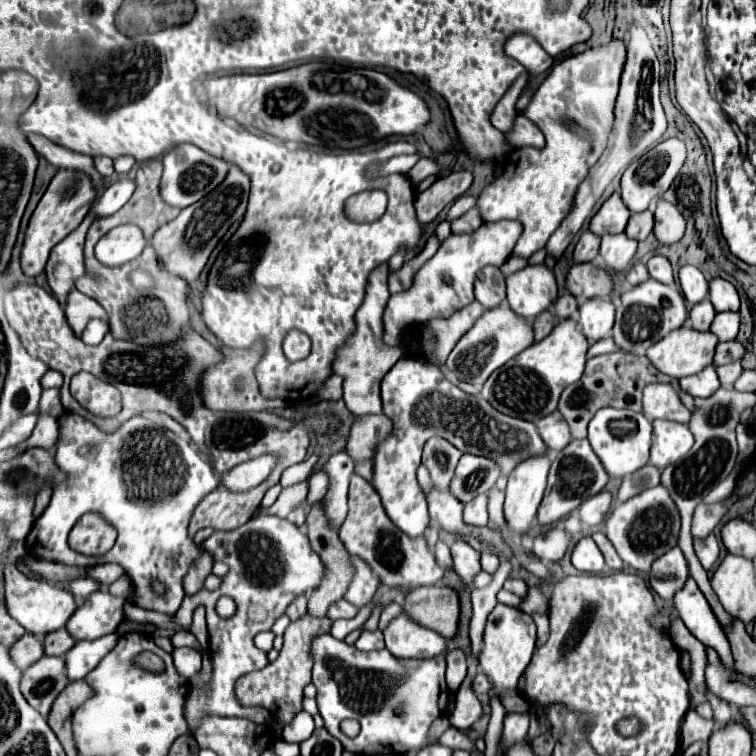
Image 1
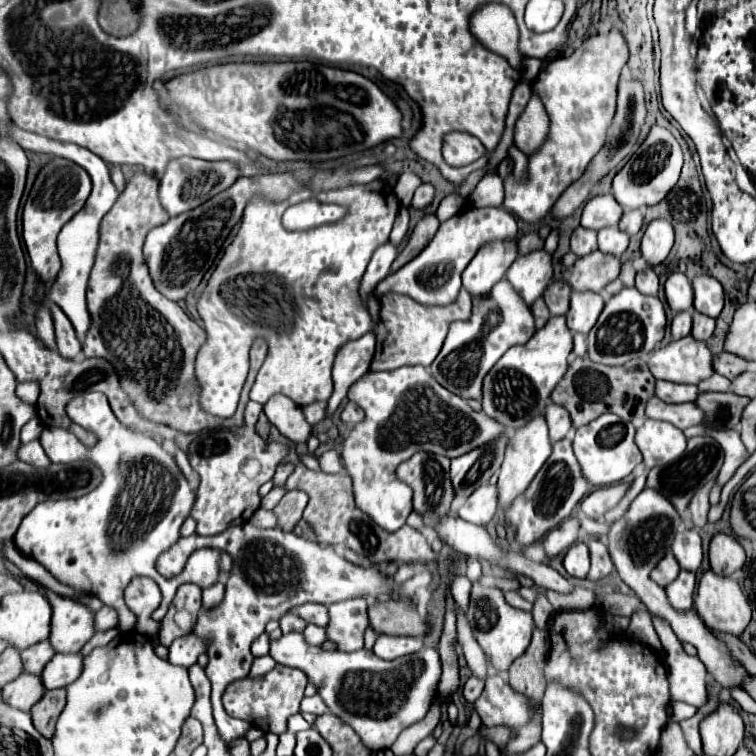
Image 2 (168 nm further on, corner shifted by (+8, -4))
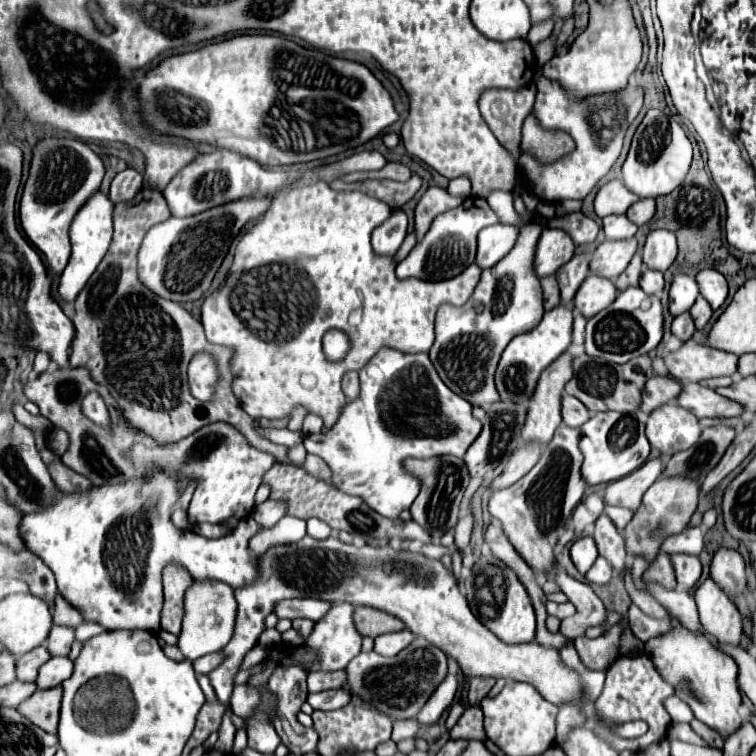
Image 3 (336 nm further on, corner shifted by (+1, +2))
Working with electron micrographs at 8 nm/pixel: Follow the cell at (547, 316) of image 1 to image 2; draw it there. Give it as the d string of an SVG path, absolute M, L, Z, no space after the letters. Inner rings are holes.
M538 298L538 302L534 302L534 306L530 306L530 308L532 308L532 314L536 318L536 328L542 328L548 322L548 318L550 318L550 312L548 312L544 300Z

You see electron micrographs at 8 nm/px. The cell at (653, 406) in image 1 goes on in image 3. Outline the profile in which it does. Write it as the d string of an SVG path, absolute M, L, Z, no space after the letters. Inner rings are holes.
M685 384L675 404L693 412L697 418L733 418L743 414L743 408L739 404L725 400L715 390L701 384Z

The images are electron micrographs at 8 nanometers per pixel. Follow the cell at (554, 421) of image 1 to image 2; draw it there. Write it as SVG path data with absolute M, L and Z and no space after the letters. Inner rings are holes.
M558 404L546 406L546 422L548 422L548 428L550 428L550 440L552 442L566 438L568 432L572 430L570 414L566 414L566 410L562 410L562 406L558 406Z

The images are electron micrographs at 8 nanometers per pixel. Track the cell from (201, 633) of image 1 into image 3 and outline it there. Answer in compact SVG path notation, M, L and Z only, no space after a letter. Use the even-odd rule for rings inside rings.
M215 652L215 654L207 654L207 656L201 656L193 662L193 668L197 674L209 674L213 668L217 668L217 664L221 662L221 654Z

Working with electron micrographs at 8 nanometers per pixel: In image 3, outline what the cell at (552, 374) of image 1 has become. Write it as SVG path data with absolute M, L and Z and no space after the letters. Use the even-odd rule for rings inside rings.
M559 304L557 308L545 312L537 328L521 336L515 336L515 340L505 348L495 372L495 386L501 400L511 400L517 404L531 400L541 372L549 368L569 348L571 332L573 332L573 310L567 304Z

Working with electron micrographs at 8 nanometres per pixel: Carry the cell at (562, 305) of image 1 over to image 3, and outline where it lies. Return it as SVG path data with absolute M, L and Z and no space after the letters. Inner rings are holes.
M587 254L573 256L565 266L561 266L557 270L555 276L557 276L559 288L561 288L561 302L571 304L581 282L589 276L589 256Z

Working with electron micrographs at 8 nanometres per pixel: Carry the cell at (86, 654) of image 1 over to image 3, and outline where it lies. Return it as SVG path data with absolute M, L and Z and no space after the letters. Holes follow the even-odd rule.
M57 656L57 658L51 658L49 662L45 662L41 666L41 672L37 676L37 686L41 690L47 690L47 688L53 688L53 686L59 686L63 680L67 680L71 674L73 674L73 662L67 658L67 656Z

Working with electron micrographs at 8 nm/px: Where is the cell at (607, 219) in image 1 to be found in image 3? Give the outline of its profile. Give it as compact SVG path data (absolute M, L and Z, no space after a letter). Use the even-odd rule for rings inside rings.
M611 180L599 188L593 208L599 218L605 218L609 214L625 214L629 210L629 206L637 200L639 198L633 196L621 180Z

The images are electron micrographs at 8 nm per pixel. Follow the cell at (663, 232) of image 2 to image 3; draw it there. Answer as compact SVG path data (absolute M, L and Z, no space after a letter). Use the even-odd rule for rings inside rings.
M657 228L649 232L647 242L643 246L643 262L659 272L665 272L677 256L675 234L665 228Z

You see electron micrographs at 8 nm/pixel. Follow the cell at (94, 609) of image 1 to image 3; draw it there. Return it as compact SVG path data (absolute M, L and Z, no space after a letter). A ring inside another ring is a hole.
M53 626L47 638L47 648L51 656L67 656L71 652L71 644L75 642L75 628L69 626Z

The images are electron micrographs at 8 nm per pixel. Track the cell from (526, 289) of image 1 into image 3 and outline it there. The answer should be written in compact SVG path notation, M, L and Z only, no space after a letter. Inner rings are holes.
M543 228L537 242L533 268L537 278L553 276L573 256L573 240L561 228Z

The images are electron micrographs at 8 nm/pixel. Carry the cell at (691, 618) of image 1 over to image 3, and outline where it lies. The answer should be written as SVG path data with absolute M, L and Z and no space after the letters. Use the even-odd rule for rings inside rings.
M677 554L671 556L671 560L675 562L675 576L677 576L677 584L681 588L693 588L697 584L697 580L701 578L701 562L697 556L685 556L685 554Z

